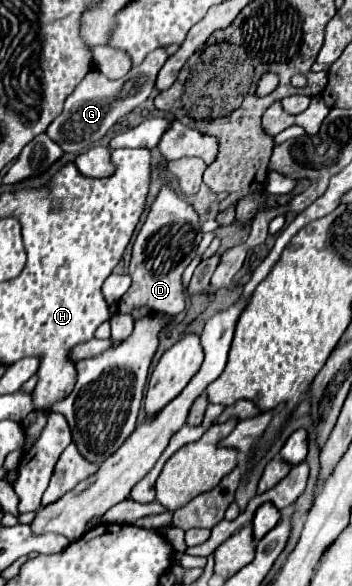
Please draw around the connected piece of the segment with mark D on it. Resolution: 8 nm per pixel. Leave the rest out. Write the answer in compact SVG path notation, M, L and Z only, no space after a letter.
M165 185L151 211L135 237L133 257L129 265L129 275L133 279L129 291L119 301L119 313L133 313L135 309L145 309L149 313L165 311L177 315L185 309L185 291L181 287L181 273L195 257L195 251L201 241L201 225L195 209L179 199L169 185Z

